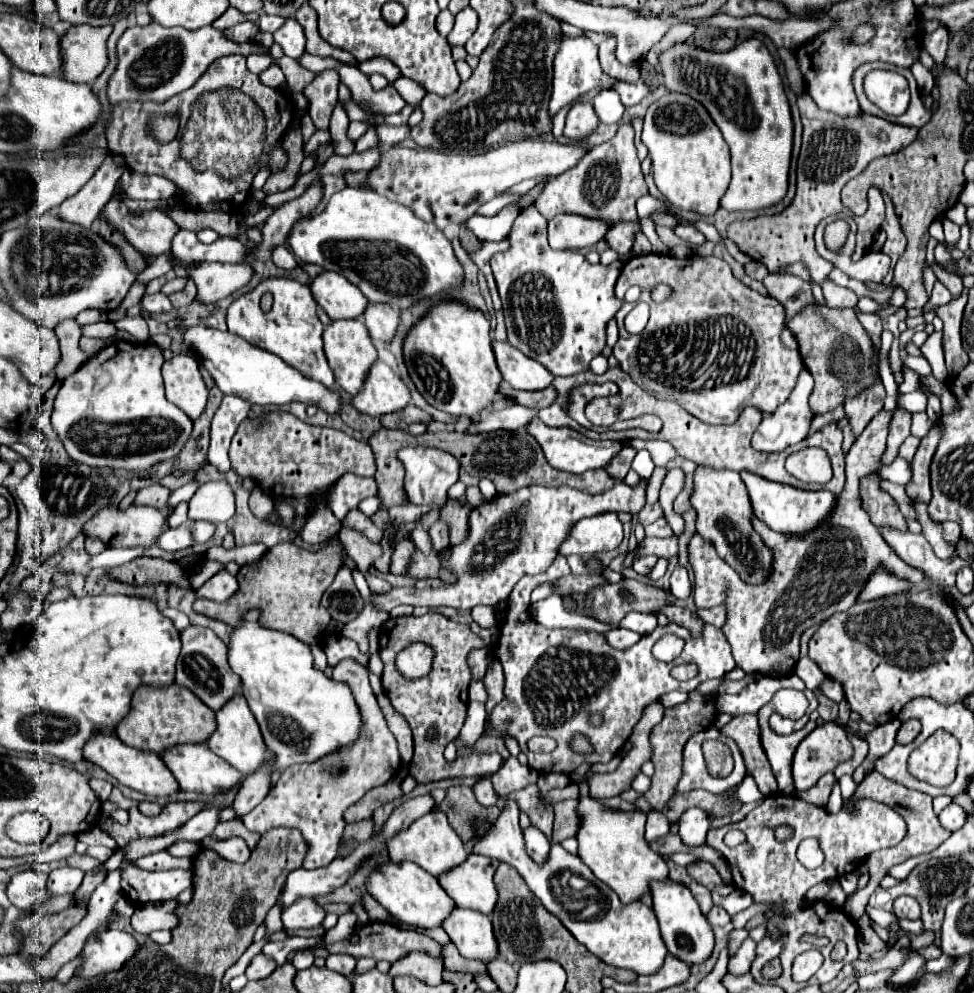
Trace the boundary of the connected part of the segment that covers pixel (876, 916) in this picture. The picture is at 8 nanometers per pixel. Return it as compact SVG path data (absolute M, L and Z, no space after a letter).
M869 906L867 916L869 916L871 920L875 920L879 926L891 928L891 936L895 936L895 932L897 932L897 930L901 930L901 928L895 924L897 916L895 916L895 914L891 914L891 912L885 912L885 910L875 910L875 908L871 908L871 906Z

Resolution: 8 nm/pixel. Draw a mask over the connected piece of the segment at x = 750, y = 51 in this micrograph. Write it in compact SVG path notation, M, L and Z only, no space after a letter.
M747 38L727 52L709 52L709 50L699 50L699 46L695 44L677 42L659 56L659 66L665 88L669 92L689 94L691 98L701 102L709 110L713 122L719 126L725 142L731 148L733 178L725 196L721 198L721 208L729 212L737 210L745 212L745 210L769 208L781 202L783 196L787 194L787 174L789 174L789 160L793 146L793 120L781 76L765 44L757 38Z

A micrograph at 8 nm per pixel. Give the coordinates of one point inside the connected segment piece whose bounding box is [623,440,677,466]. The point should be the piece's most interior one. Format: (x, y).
(661, 452)

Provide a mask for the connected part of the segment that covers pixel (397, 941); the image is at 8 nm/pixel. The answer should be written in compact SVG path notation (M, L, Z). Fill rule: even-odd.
M371 922L371 924L365 924L363 928L355 928L355 934L359 936L359 942L353 944L351 942L351 936L339 940L339 942L333 942L333 944L327 944L325 950L329 954L351 954L355 958L363 958L363 956L371 956L375 960L382 960L377 962L376 967L383 973L388 973L391 964L397 962L399 958L407 956L409 952L413 950L423 950L431 956L441 956L441 944L437 944L435 940L431 940L429 936L423 936L423 934L417 934L413 930L401 930L393 924L387 924L387 922ZM387 960L387 961L383 961ZM391 962L391 964L389 963Z

